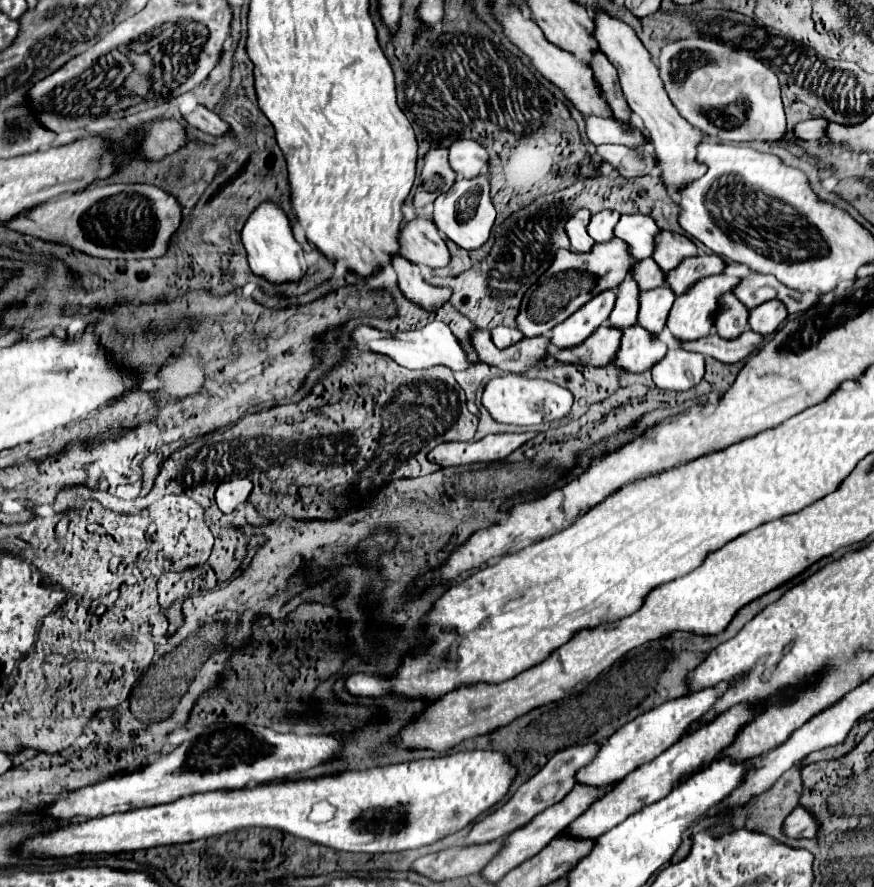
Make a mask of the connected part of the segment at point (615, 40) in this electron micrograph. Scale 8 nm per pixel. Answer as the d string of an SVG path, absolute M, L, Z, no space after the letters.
M602 8L594 12L594 38L600 46L600 50L608 56L608 60L618 70L620 86L624 90L626 102L632 108L634 114L638 114L644 122L646 134L650 134L650 140L658 154L658 166L662 168L662 180L666 186L682 188L688 182L700 178L706 172L704 164L698 164L694 160L696 156L696 144L704 138L702 132L694 132L694 128L678 114L674 104L670 102L662 80L658 76L658 68L650 58L650 52L644 48L640 38L634 34L632 26L626 26L620 18L610 16Z

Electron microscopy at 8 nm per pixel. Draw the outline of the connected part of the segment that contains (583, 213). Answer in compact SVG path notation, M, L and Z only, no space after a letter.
M578 210L576 214L572 214L572 218L566 224L566 232L568 232L568 238L572 242L572 248L578 250L578 252L592 250L592 246L596 244L586 230L588 222L590 222L590 212L588 210Z

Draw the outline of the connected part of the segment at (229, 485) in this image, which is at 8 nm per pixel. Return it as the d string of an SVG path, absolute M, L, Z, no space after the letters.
M236 478L230 482L222 482L216 490L216 504L222 512L234 512L240 504L248 500L252 492L252 482L248 478Z

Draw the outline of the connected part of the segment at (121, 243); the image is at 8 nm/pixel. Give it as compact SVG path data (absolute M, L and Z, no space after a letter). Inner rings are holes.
M108 184L84 190L80 194L54 198L50 202L44 202L44 206L34 206L34 210L26 210L26 214L20 214L20 218L12 218L10 222L6 222L6 226L38 238L68 242L72 248L96 258L160 258L168 248L170 236L180 226L180 206L174 196L152 184Z

